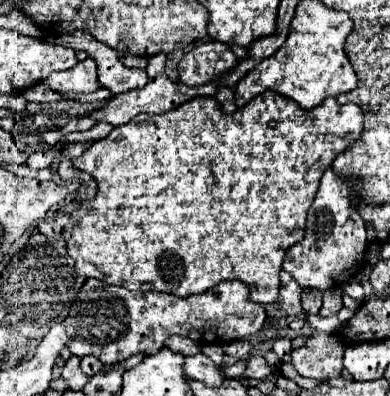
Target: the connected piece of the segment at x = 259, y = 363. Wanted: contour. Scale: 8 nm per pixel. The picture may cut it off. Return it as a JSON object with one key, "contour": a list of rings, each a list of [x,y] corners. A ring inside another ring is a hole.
{"contour":[[[250,356],[248,358],[248,370],[244,376],[264,380],[264,378],[270,378],[272,372],[274,372],[274,368],[264,360],[264,356]]]}

